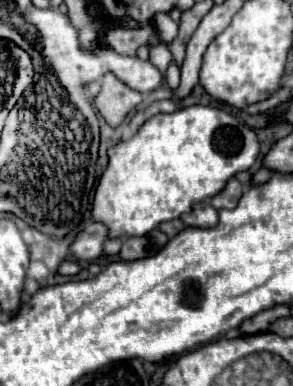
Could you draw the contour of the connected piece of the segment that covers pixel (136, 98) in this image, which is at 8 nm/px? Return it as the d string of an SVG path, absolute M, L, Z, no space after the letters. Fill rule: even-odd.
M114 74L102 76L102 90L92 100L98 112L106 122L112 122L110 126L116 128L128 114L142 102L142 94L128 88L124 82L120 82Z

